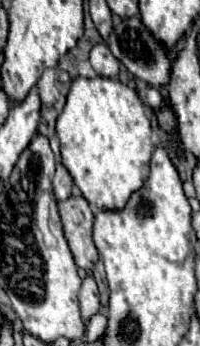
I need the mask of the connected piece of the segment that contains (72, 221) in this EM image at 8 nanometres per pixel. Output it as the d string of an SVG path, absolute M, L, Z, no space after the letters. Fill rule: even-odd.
M73 195L67 201L59 203L59 215L61 215L65 239L75 257L75 263L81 269L91 271L91 267L99 259L99 253L93 243L95 215L93 215L89 203L81 195Z

